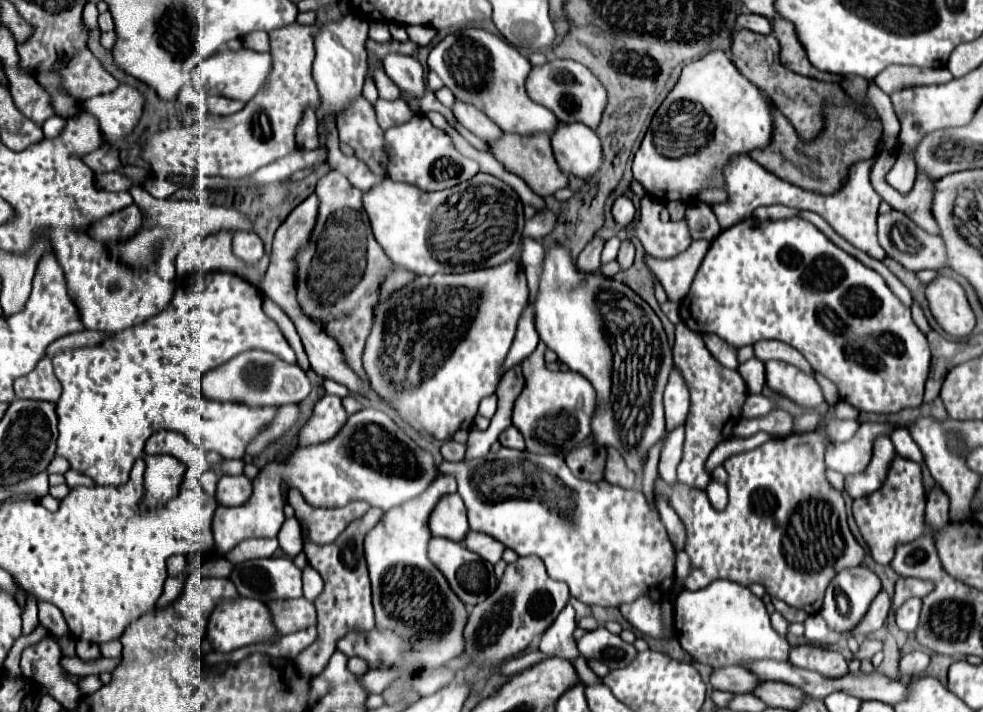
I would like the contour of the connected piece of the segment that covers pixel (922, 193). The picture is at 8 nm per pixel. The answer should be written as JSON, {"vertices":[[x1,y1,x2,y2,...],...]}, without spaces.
{"vertices":[[917,175,915,187,911,195,899,195,895,189,875,189,883,201,887,201,893,209,905,213,911,221,915,221,921,229,939,235,939,227,935,219,931,219,931,187,933,181,927,175]]}

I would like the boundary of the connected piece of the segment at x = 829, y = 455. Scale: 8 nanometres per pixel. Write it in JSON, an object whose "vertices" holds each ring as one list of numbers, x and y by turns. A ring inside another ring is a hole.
{"vertices":[[863,423,857,433,845,443,831,443,825,451,825,465,843,475,861,473,873,455,873,439,877,435,891,433,891,425,883,423]]}

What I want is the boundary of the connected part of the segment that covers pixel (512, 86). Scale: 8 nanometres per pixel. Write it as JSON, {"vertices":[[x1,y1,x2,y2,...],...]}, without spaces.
{"vertices":[[461,29,441,39,429,53,429,69,435,71,453,95,469,105,475,105,491,121,507,133,533,135,535,131,551,133,557,125,555,115,543,105,533,103,525,93,525,79,531,63,505,39,485,29]]}

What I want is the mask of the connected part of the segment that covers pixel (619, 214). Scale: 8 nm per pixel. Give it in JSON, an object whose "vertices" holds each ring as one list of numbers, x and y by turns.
{"vertices":[[617,197,615,199,615,203,613,203,613,207,611,207,611,213,613,213,613,219,621,225,621,227,625,227,625,225,629,225,633,219,635,219,635,215,637,215,637,207,635,207,635,203,633,203,633,199,631,197]]}

